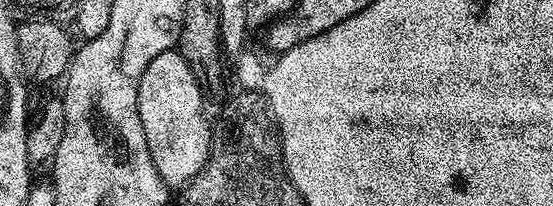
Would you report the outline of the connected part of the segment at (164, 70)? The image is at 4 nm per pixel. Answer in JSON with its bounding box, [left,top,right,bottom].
[137,49,213,188]

